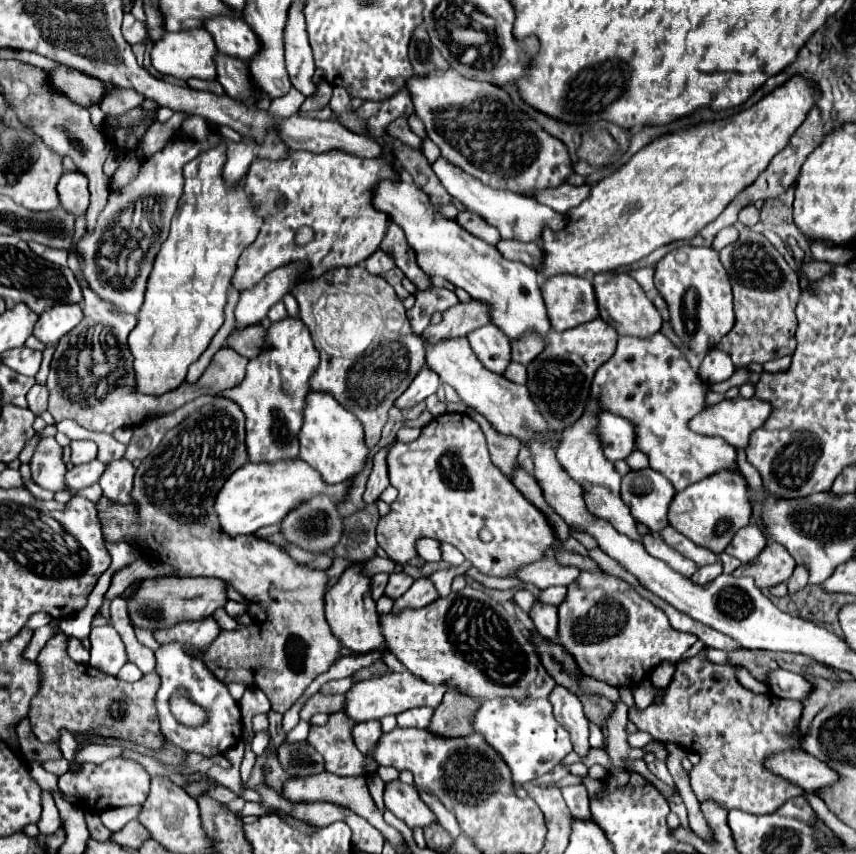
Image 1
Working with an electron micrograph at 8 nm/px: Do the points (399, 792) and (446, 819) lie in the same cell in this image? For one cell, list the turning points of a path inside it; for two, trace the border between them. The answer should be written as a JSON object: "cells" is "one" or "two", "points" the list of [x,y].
{"cells":"two","points":[[419,789],[419,795],[423,803],[436,815],[438,824]]}

